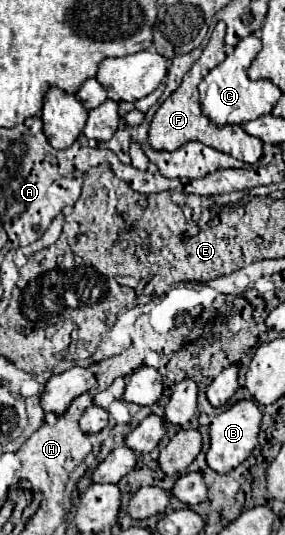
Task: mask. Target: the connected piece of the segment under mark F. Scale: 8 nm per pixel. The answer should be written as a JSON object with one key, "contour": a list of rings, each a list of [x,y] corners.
{"contour":[[[219,21],[211,33],[211,39],[207,43],[207,47],[203,49],[203,55],[199,57],[199,61],[189,69],[189,73],[183,77],[183,83],[177,87],[177,91],[171,93],[171,97],[157,109],[153,121],[151,121],[151,129],[149,129],[149,145],[157,151],[175,151],[181,145],[189,143],[189,141],[201,141],[207,147],[213,147],[217,151],[229,153],[231,157],[245,161],[245,163],[255,163],[259,161],[261,153],[263,153],[263,143],[257,137],[251,137],[243,131],[241,125],[231,125],[231,127],[217,127],[215,123],[211,123],[203,113],[201,113],[201,105],[199,105],[199,91],[197,85],[201,83],[201,79],[213,69],[217,67],[223,59],[225,59],[225,23]]]}

